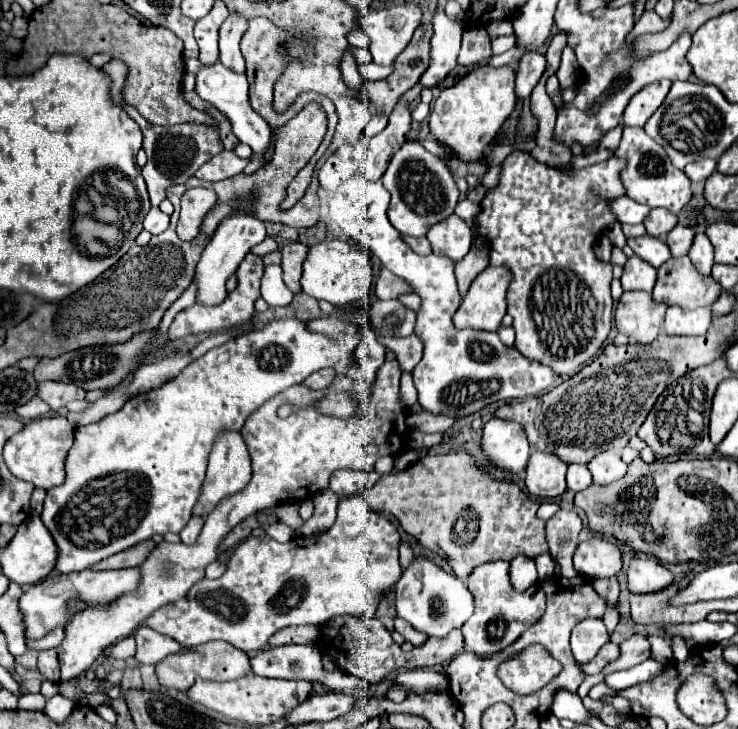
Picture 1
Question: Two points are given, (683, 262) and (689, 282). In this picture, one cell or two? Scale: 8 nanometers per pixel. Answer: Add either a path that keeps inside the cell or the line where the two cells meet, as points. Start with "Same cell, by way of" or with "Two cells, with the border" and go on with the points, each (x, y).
Same cell, by way of (684, 272)

